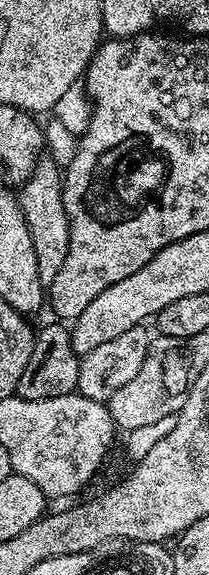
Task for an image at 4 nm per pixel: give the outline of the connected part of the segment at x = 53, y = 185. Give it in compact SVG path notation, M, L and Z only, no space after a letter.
M52 158L41 159L33 174L21 185L18 197L29 234L32 235L33 250L36 251L37 278L48 288L64 266L70 245L70 219L63 202L62 182L64 176L58 162Z

